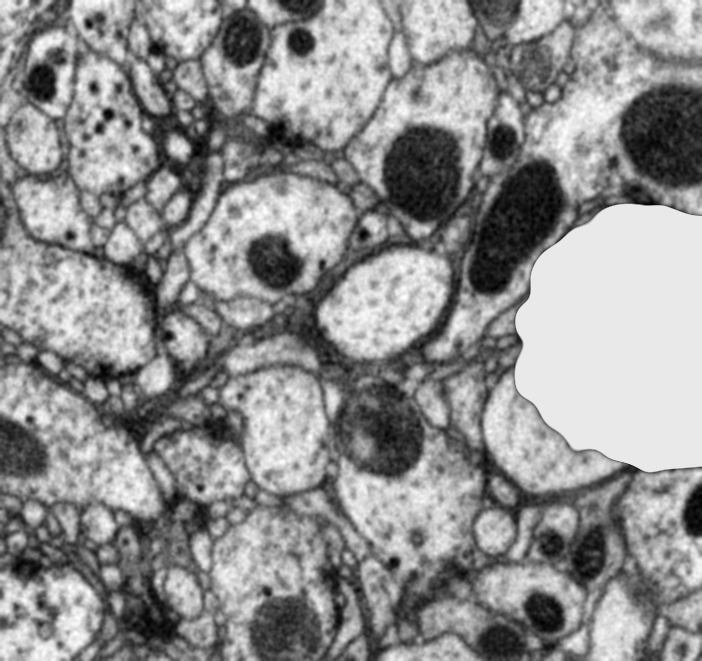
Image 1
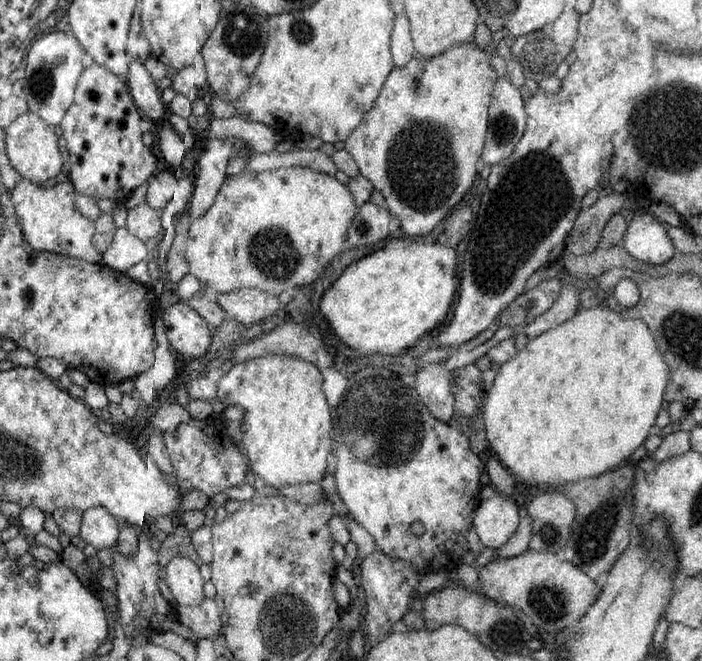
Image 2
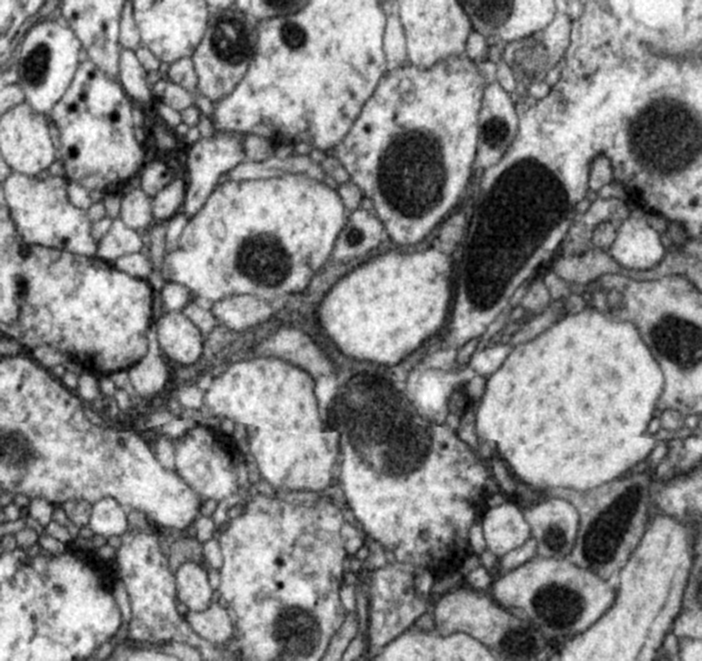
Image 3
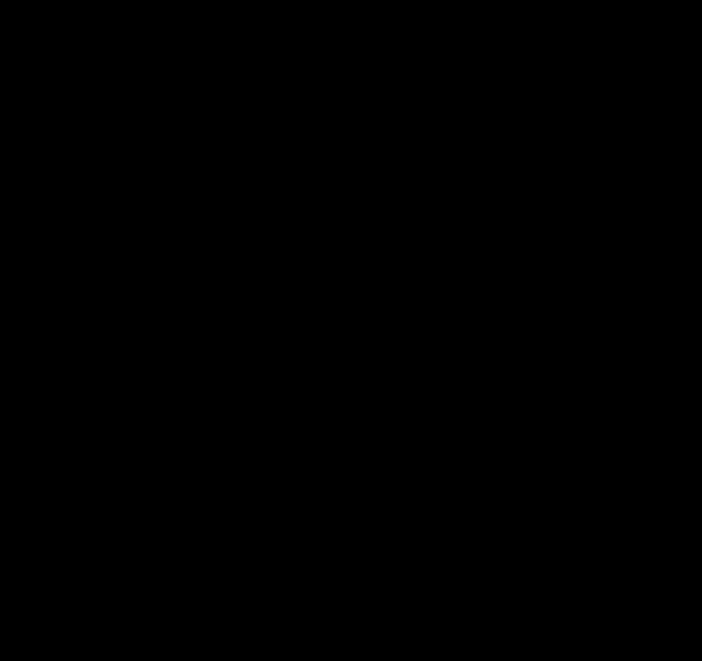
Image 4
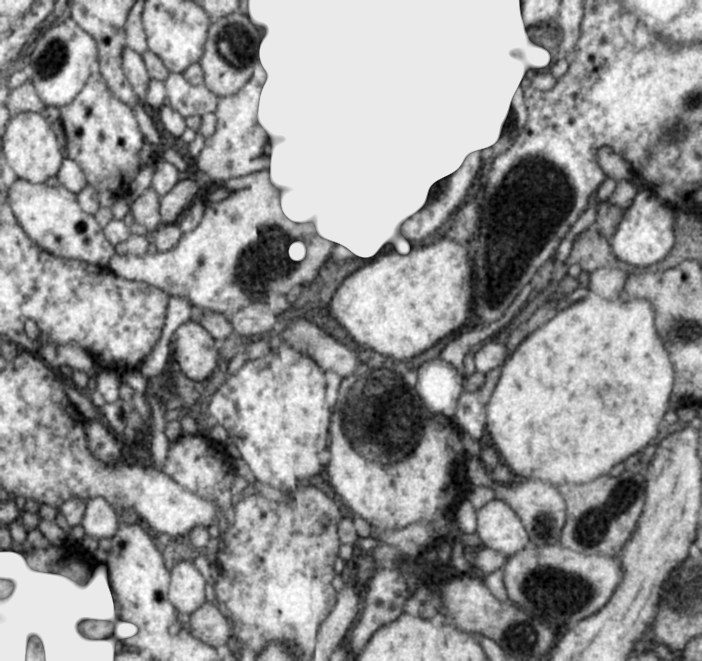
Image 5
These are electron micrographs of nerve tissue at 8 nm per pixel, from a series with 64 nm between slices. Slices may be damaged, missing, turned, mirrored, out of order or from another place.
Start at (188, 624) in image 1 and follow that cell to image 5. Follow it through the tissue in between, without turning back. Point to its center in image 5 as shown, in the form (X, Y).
(209, 623)

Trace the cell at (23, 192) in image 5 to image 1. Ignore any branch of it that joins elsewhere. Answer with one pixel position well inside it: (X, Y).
(52, 211)

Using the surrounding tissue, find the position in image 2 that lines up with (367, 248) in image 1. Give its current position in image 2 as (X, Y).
(368, 240)

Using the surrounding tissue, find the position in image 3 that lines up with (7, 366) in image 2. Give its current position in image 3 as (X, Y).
(0, 358)

